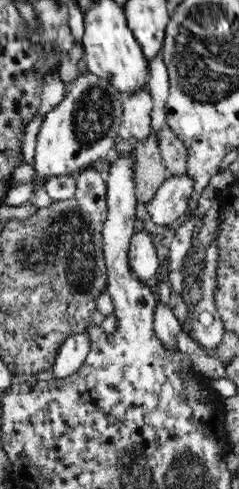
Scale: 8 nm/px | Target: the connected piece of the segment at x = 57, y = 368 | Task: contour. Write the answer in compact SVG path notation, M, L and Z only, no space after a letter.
M88 329L80 334L69 336L64 341L54 356L55 362L51 371L54 373L55 379L68 378L68 376L78 372L90 350L91 342L88 341L90 337Z

